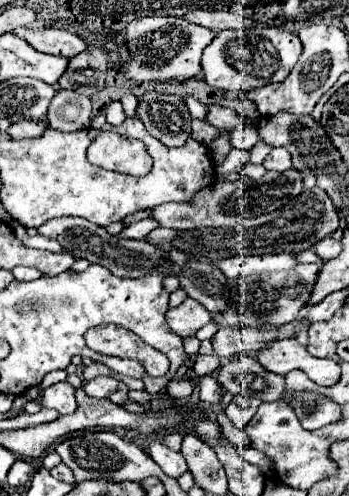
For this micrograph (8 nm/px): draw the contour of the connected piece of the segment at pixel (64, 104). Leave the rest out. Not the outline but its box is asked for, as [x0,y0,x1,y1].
[47,90,91,132]

